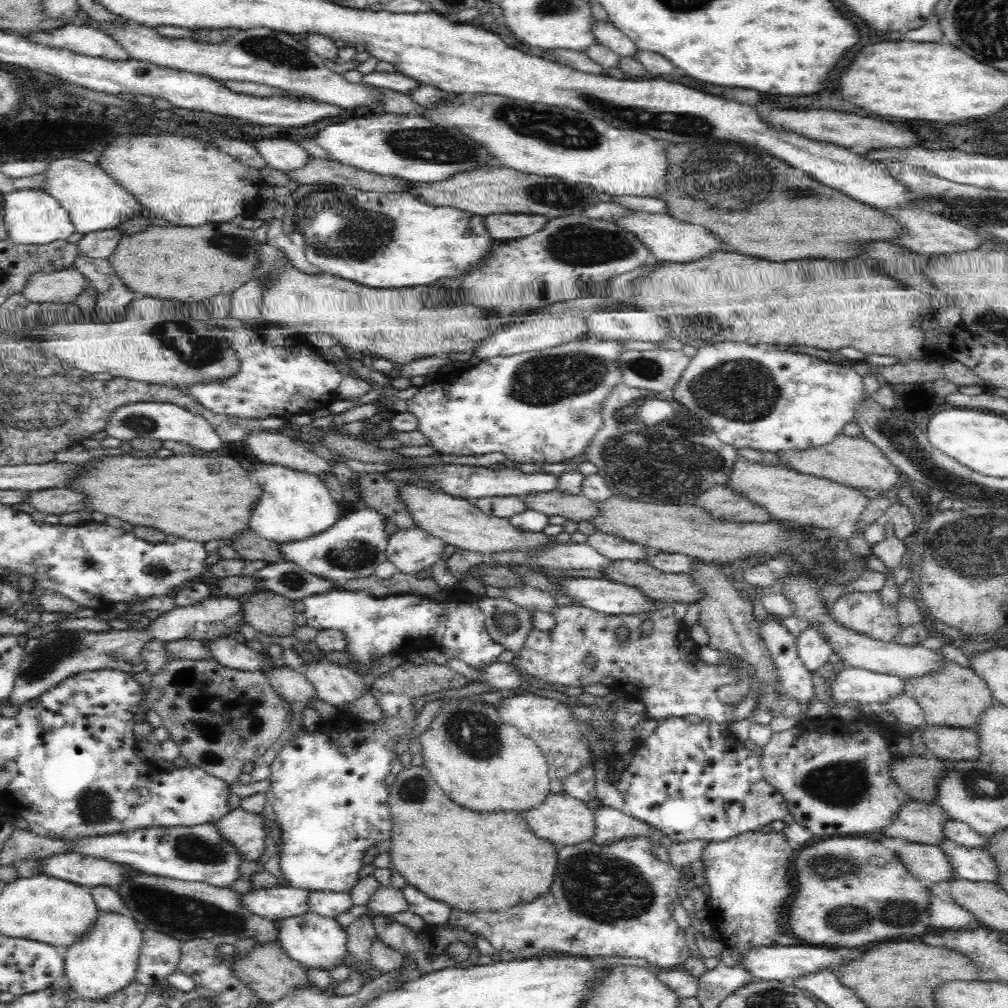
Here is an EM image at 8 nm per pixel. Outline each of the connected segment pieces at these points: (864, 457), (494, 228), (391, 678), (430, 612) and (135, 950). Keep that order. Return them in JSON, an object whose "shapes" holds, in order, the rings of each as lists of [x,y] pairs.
{"shapes":[[[[842,434],[814,449],[790,449],[776,453],[776,456],[786,468],[847,487],[864,487],[881,491],[898,482],[896,466],[882,455],[882,451],[874,443],[860,435],[847,436]]],[[[490,214],[485,226],[494,239],[510,241],[537,233],[548,219],[540,214]]],[[[436,657],[429,659],[425,664],[415,664],[412,662],[402,663],[396,668],[392,668],[386,674],[376,678],[372,684],[370,684],[368,691],[370,696],[376,700],[376,704],[380,707],[380,712],[382,717],[376,721],[363,721],[358,718],[355,718],[349,713],[345,713],[347,720],[342,720],[340,722],[340,715],[333,716],[329,721],[325,722],[321,728],[318,728],[316,731],[308,731],[304,728],[301,733],[294,739],[290,740],[283,750],[276,756],[274,762],[269,766],[270,767],[270,778],[271,785],[267,791],[267,798],[265,805],[263,806],[263,813],[278,824],[278,830],[280,830],[280,843],[277,848],[278,855],[278,866],[280,872],[284,874],[284,878],[288,880],[287,886],[293,887],[294,889],[301,889],[310,891],[320,891],[320,892],[330,892],[330,893],[350,893],[354,884],[356,884],[358,870],[360,870],[360,858],[362,858],[362,852],[367,848],[372,847],[372,844],[377,840],[386,840],[389,837],[389,834],[392,833],[392,813],[389,810],[388,803],[388,790],[382,786],[382,780],[386,778],[386,775],[390,773],[390,763],[393,760],[393,757],[396,755],[396,750],[401,750],[405,743],[412,736],[412,731],[418,722],[418,715],[414,711],[414,702],[419,698],[433,696],[432,698],[440,698],[444,692],[448,690],[462,690],[469,686],[470,681],[466,676],[458,674],[453,669],[447,665],[437,664]]],[[[330,589],[320,594],[313,594],[302,599],[304,604],[304,612],[299,616],[299,623],[314,630],[338,630],[344,639],[344,655],[348,659],[347,666],[350,670],[356,671],[362,679],[367,682],[369,672],[374,668],[374,664],[391,653],[399,651],[400,643],[406,640],[414,642],[419,641],[421,651],[431,652],[434,654],[434,649],[438,646],[443,646],[444,651],[440,651],[440,657],[443,660],[449,658],[457,658],[462,662],[479,669],[480,667],[497,662],[497,658],[505,651],[505,647],[494,640],[491,640],[490,634],[485,628],[485,617],[482,611],[478,609],[478,604],[474,600],[460,600],[460,604],[454,608],[454,593],[446,592],[446,600],[444,602],[436,602],[432,598],[423,597],[415,594],[388,595],[387,597],[374,597],[365,591],[339,590]]],[[[99,912],[96,924],[65,951],[63,969],[67,985],[87,1001],[120,992],[135,978],[142,939],[143,932],[132,917],[120,912]]]]}

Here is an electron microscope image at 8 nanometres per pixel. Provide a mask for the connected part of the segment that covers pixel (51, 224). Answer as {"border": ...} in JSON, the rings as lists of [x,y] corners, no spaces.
{"border":[[[22,189],[5,194],[4,224],[7,237],[18,245],[45,245],[64,240],[75,232],[69,212],[53,196],[39,189]]]}

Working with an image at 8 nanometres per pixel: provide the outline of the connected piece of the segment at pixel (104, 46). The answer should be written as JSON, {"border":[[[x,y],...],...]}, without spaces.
{"border":[[[66,24],[61,28],[49,31],[16,34],[24,40],[56,50],[67,50],[82,56],[102,58],[114,61],[123,61],[129,58],[128,53],[118,46],[109,36],[97,28],[84,24]]]}

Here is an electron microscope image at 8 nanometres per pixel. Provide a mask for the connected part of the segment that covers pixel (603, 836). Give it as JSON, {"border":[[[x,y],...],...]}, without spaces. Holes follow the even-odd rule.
{"border":[[[598,807],[594,810],[593,821],[596,825],[596,834],[590,838],[594,844],[609,845],[614,841],[624,837],[633,837],[634,835],[646,836],[652,841],[652,853],[660,859],[667,862],[667,842],[663,834],[650,828],[643,822],[638,822],[634,817],[626,814],[624,811],[614,810],[612,807]],[[654,840],[662,844],[656,844]]]}

